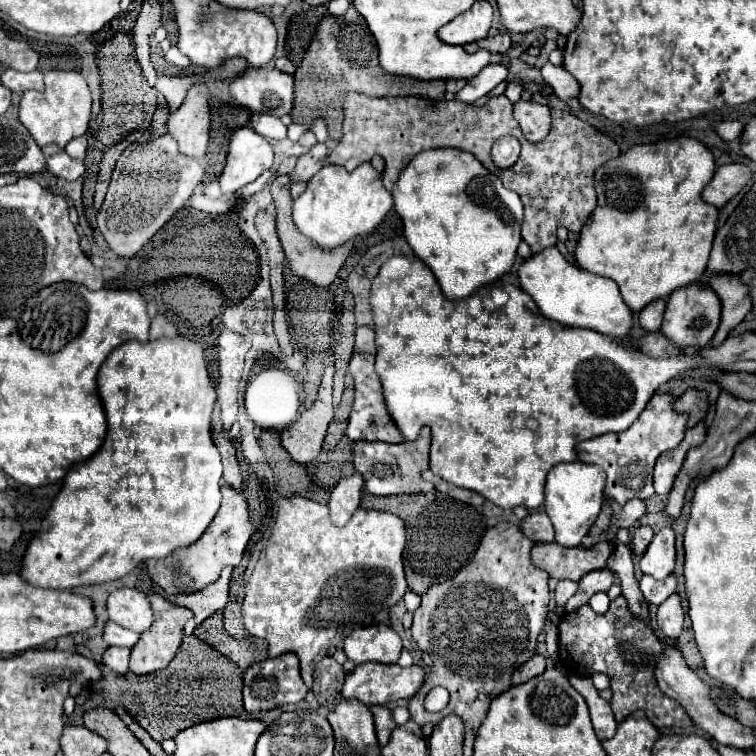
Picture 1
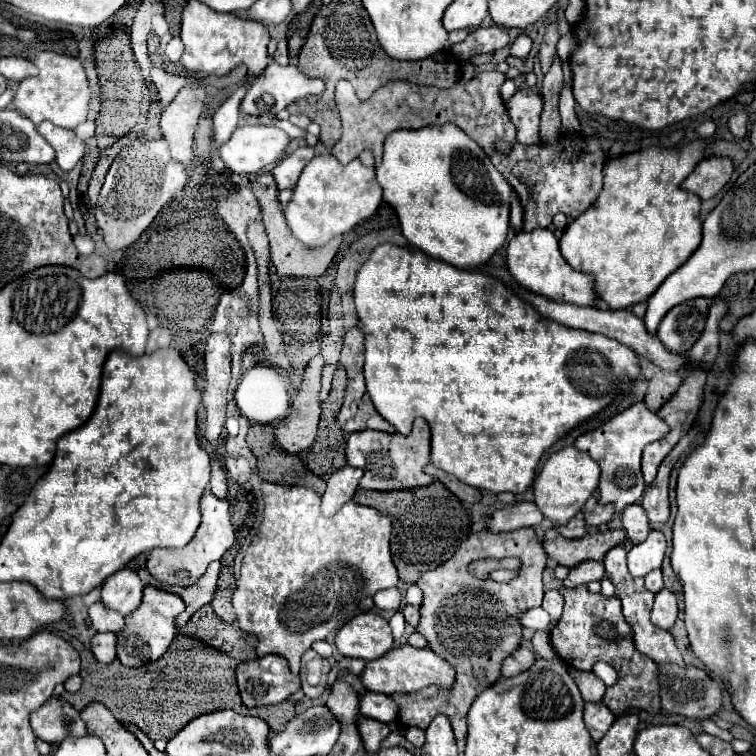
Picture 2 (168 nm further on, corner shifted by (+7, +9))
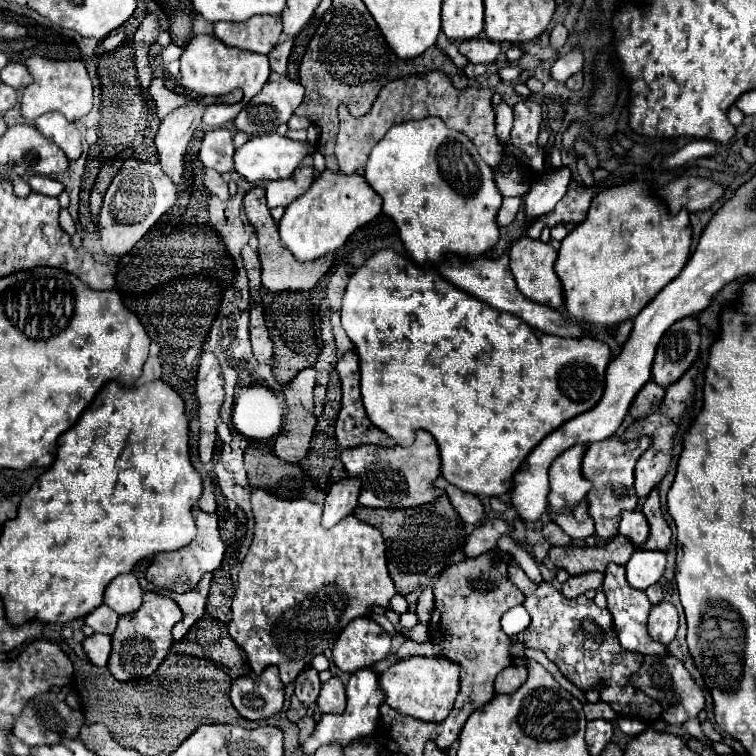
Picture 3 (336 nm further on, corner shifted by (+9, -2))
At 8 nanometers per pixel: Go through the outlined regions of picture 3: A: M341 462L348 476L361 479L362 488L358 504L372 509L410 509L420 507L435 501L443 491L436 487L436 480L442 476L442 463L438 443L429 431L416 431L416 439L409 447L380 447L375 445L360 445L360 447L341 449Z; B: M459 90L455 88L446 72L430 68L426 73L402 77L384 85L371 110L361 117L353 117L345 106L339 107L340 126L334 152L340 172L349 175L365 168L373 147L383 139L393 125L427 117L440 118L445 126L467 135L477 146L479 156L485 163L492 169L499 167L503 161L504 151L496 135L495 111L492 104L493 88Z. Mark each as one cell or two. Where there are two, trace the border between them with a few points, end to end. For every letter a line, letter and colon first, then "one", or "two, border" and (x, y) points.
A: one
B: one

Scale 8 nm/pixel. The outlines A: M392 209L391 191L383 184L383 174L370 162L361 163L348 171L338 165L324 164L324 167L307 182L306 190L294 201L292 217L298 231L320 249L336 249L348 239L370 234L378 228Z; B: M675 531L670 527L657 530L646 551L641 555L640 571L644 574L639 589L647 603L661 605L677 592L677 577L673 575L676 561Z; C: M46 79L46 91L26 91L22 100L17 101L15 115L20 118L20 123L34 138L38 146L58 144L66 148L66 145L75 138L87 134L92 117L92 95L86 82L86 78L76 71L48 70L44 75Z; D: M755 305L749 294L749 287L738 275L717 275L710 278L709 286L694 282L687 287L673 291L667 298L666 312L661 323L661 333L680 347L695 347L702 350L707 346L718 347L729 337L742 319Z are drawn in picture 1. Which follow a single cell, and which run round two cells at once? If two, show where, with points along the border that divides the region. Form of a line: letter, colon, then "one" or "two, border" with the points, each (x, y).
A: one
B: two, border (671, 574), (659, 579), (647, 574), (644, 575)
C: one
D: two, border (708, 286), (716, 293), (721, 307), (719, 325), (709, 341), (709, 345)

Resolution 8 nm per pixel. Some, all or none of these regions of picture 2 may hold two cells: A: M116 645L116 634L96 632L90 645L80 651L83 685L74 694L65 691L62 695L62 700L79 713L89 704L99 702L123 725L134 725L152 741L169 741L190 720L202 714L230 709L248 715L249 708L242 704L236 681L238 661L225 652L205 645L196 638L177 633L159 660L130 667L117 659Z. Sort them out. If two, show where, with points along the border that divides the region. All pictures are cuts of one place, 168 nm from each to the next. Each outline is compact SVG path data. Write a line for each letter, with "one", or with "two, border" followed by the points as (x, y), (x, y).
A: two, border (89, 646), (92, 654), (100, 663), (109, 663), (116, 659)

